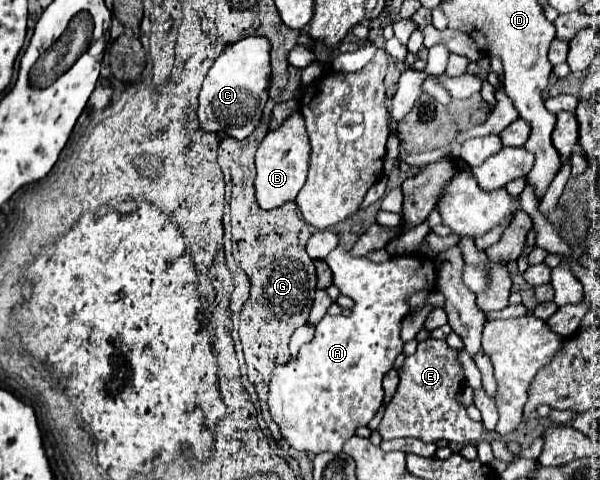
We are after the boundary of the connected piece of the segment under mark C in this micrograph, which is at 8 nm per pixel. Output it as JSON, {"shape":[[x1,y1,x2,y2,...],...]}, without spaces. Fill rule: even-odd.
{"shape":[[247,37,225,47,225,51,215,59,211,71,203,81,199,93,199,123,203,131,213,131,231,135,235,139,245,139,259,125,263,109,269,99,271,81,271,41,265,37]]}

